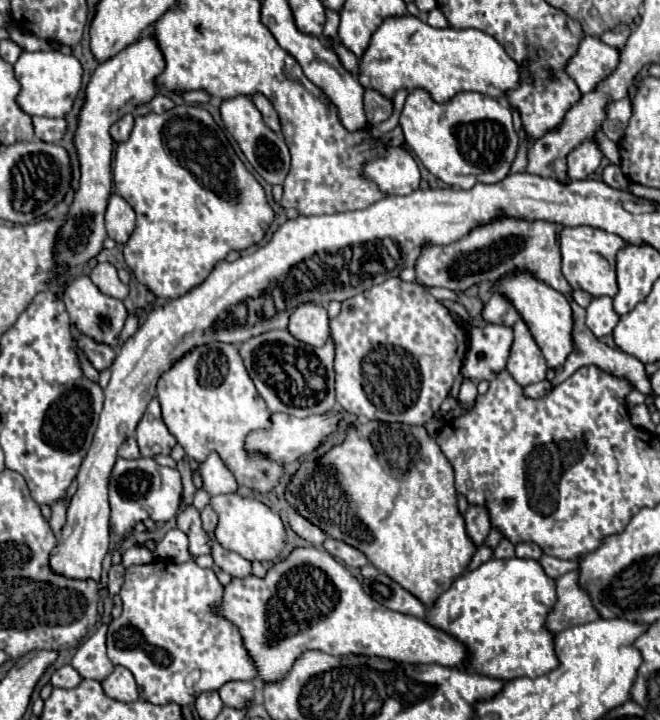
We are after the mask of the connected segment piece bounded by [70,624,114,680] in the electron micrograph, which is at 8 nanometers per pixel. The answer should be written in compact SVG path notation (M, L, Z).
M104 624L88 640L84 640L78 646L70 664L82 678L92 678L92 680L102 680L102 676L106 676L106 672L114 668L110 658L106 656L106 626Z

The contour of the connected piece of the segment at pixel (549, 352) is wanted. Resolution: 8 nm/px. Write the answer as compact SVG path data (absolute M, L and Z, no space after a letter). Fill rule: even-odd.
M514 268L508 274L504 274L502 278L498 278L494 282L494 290L498 294L502 294L504 298L508 298L510 304L520 314L520 318L526 322L526 326L528 326L530 334L534 336L538 348L542 350L548 366L562 370L562 364L566 362L566 356L570 354L570 332L574 326L568 300L560 292L556 292L552 286L548 286L546 282L542 282L536 276L532 276L530 272L518 270L518 268Z

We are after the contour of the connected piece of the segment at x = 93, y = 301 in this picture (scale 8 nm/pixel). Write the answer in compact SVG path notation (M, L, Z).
M78 276L76 280L66 284L66 296L64 296L64 306L68 310L70 322L76 330L80 330L82 334L90 336L92 340L98 340L102 344L110 344L112 348L118 344L118 334L126 322L126 308L120 300L110 298L106 294L102 294L88 276Z

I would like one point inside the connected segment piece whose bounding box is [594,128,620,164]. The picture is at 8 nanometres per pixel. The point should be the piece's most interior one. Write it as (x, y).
(607, 147)

